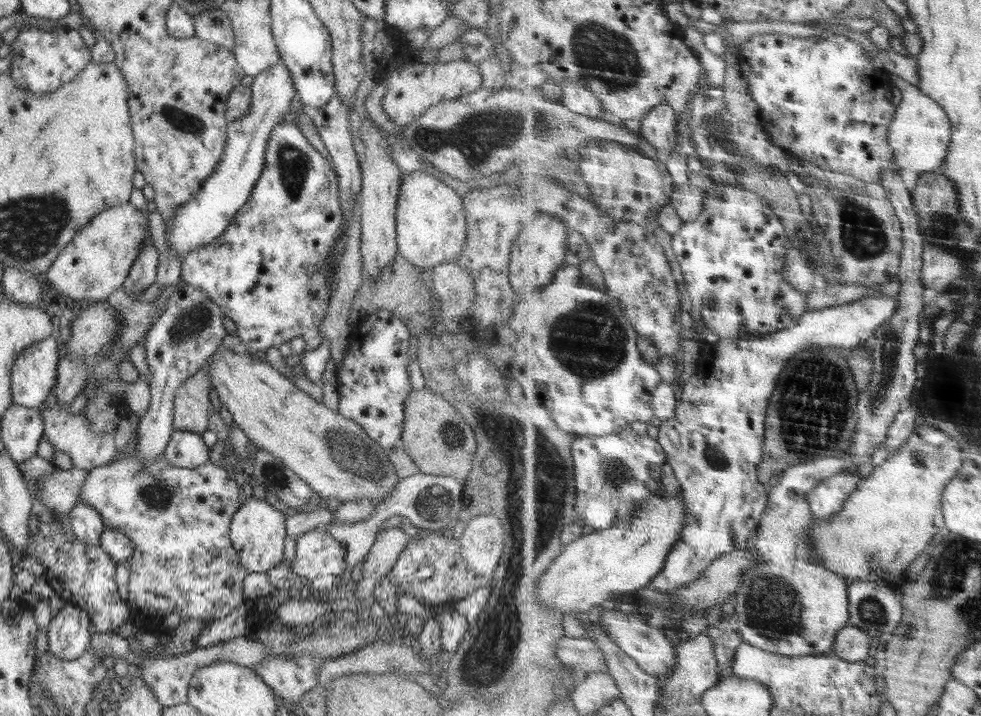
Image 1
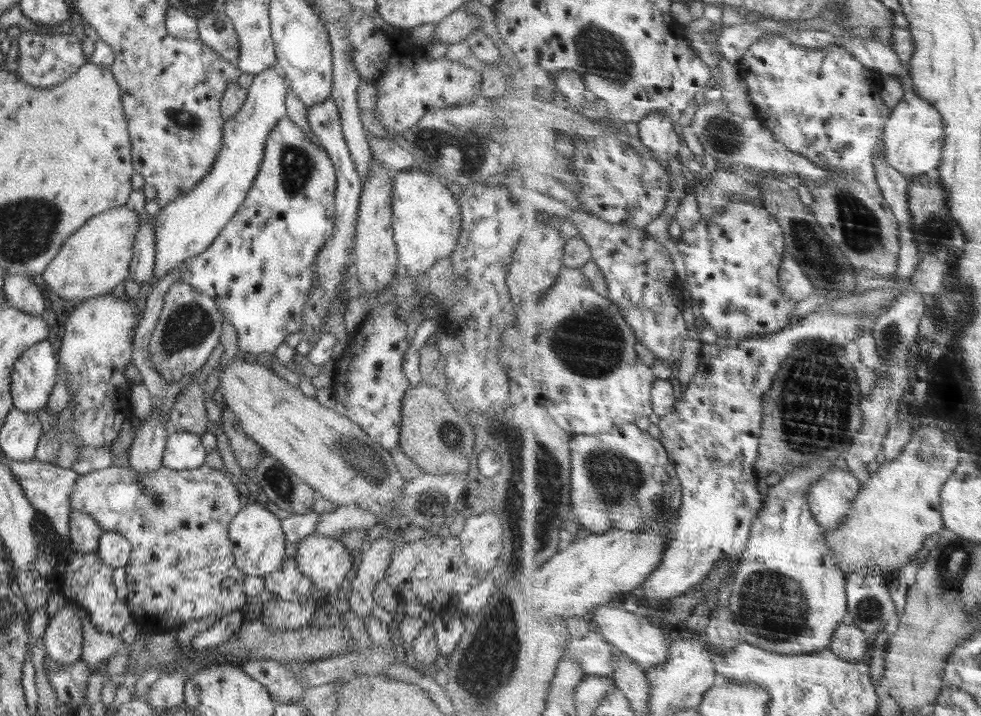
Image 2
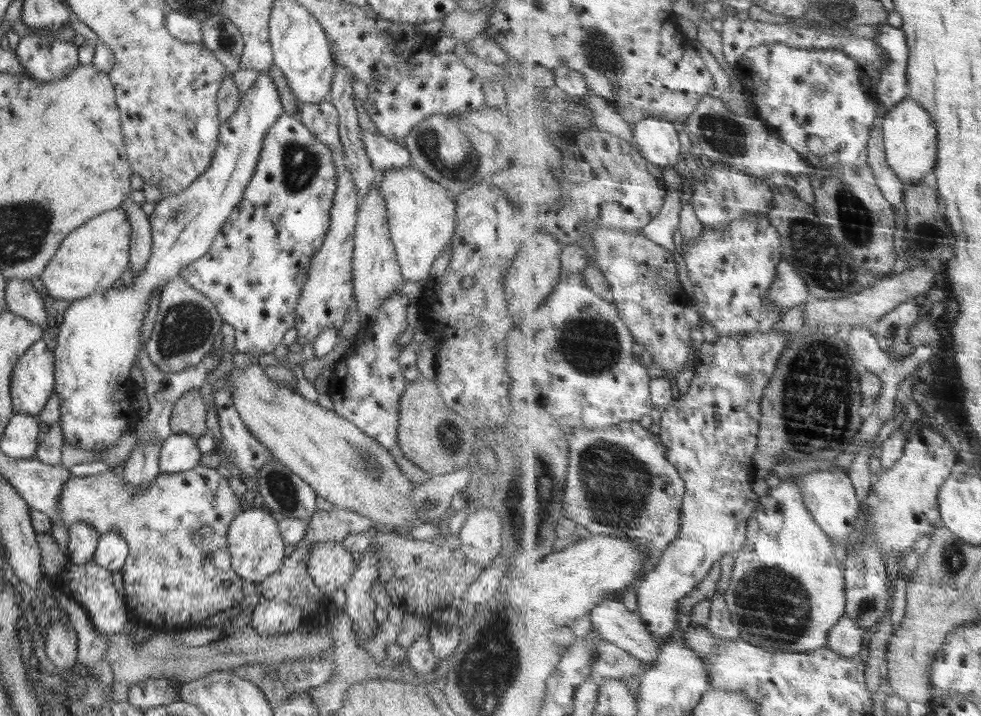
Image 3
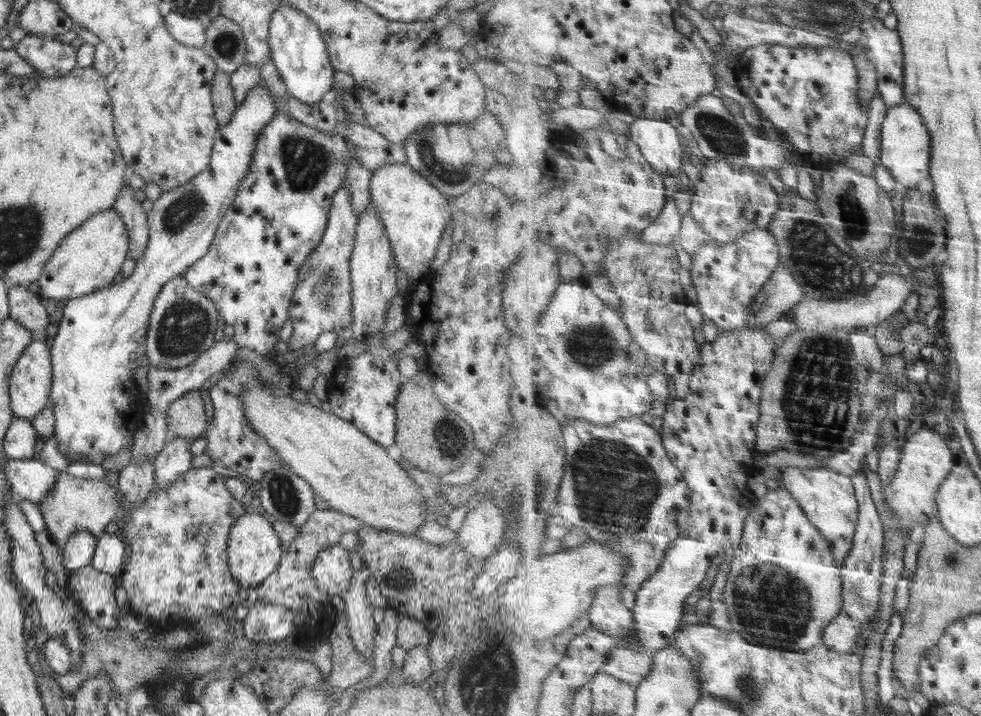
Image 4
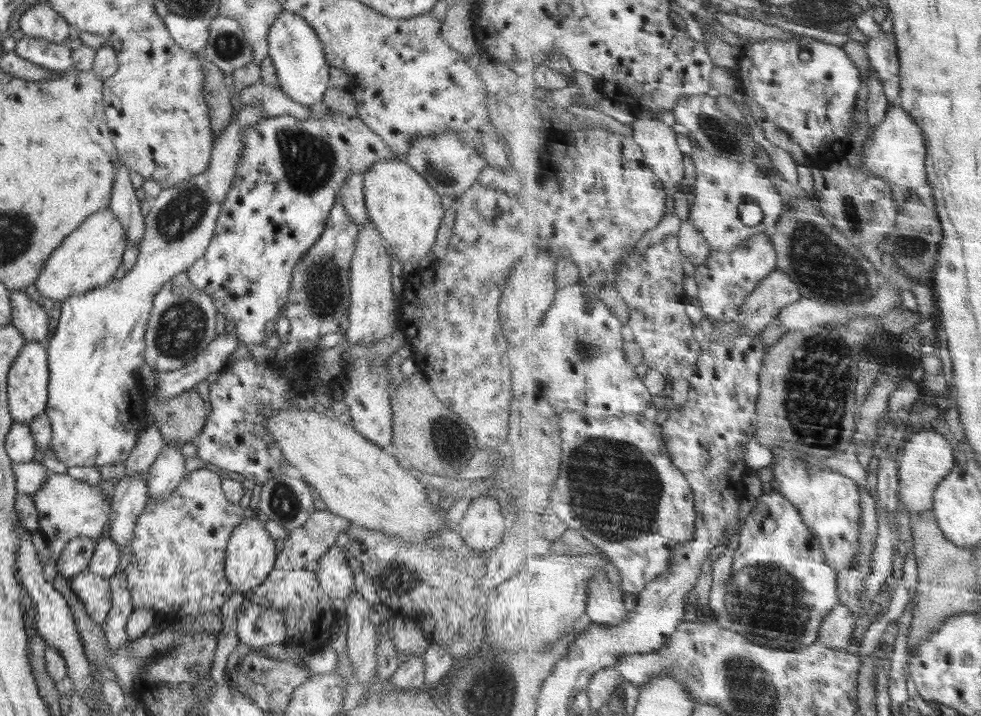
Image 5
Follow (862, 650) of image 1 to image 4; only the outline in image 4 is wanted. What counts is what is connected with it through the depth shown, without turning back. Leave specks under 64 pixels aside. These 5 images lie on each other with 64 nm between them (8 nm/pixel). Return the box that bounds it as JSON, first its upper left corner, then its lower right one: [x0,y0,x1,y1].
[824,610,860,654]

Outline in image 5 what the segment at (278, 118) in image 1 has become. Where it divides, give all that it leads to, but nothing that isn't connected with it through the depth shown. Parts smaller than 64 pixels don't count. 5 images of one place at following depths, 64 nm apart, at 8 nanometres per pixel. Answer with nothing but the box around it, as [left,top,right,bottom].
[46,103,267,468]

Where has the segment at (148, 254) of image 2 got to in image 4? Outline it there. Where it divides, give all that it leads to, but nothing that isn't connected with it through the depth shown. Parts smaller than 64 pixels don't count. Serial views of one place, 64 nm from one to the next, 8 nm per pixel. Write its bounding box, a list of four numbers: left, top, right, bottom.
[112,182,149,262]

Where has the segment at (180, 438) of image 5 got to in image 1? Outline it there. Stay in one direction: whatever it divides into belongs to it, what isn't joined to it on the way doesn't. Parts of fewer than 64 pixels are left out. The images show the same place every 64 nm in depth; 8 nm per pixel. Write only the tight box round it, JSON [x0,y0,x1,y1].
[174,369,211,433]

